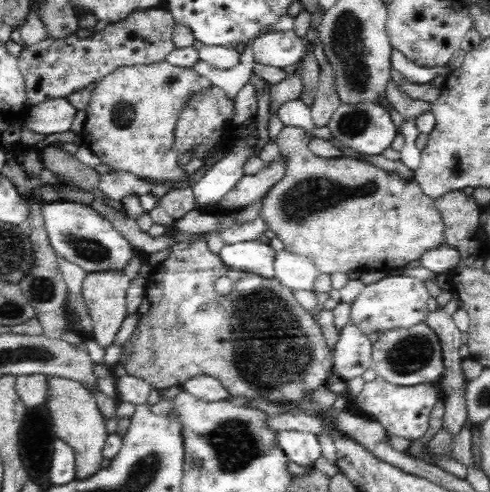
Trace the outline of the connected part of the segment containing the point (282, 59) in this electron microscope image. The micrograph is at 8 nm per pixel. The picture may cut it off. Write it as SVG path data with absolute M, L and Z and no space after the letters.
M294 29L288 31L271 31L256 37L250 43L254 52L254 61L263 66L278 66L283 68L291 66L302 60L305 52L304 39L295 34Z

